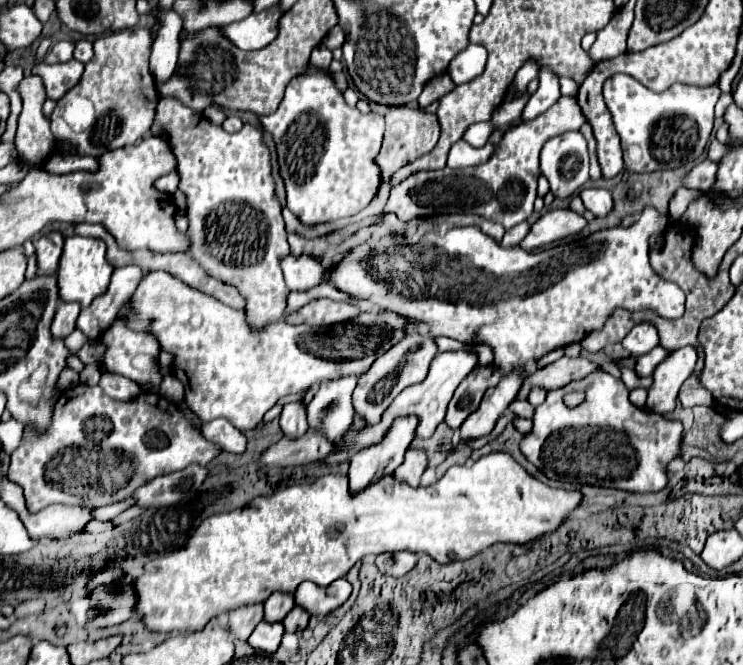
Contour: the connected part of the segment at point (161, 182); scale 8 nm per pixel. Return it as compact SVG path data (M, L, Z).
M173 170L167 175L164 175L157 179L154 183L154 186L159 191L173 195L178 189L179 184L179 175L176 170Z

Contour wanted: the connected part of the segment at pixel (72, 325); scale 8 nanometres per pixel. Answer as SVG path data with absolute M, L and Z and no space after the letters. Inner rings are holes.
M60 303L52 321L52 335L64 339L76 329L76 319L80 315L80 303Z

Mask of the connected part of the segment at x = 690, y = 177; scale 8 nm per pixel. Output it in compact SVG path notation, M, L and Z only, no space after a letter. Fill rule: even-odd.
M702 161L698 163L694 169L690 169L684 179L682 179L682 185L688 187L688 189L698 189L698 191L706 191L708 187L714 185L714 179L716 179L716 171L718 171L718 163L714 161Z

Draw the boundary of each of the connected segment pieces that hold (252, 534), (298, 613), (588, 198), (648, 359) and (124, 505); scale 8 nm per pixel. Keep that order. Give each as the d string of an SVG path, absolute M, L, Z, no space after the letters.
M490 453L462 467L450 467L442 479L428 487L410 487L404 481L386 475L370 487L350 493L346 475L322 475L314 481L288 485L272 495L260 495L250 505L228 513L218 513L200 523L186 547L158 557L146 565L142 577L136 579L138 605L144 623L152 631L200 631L212 617L236 607L264 603L270 593L294 593L302 581L330 585L344 577L356 561L366 555L384 551L428 553L438 563L470 559L494 543L528 543L540 535L554 531L566 519L566 513L580 503L580 491L564 491L544 485L528 475L508 453Z
M294 607L286 617L284 617L284 627L286 627L286 631L290 631L290 633L294 633L294 631L302 631L302 629L306 629L306 623L308 623L308 619L310 619L310 615L308 615L308 611L306 609L302 609L302 607Z
M582 189L580 191L580 197L584 201L584 207L588 211L592 211L594 215L608 215L612 211L612 195L610 191L604 191L604 189Z
M660 345L654 347L648 355L640 355L636 357L636 365L634 365L634 373L636 377L650 377L652 371L656 369L656 365L668 357L668 351L662 349Z
M124 499L120 503L114 503L114 505L106 505L106 507L100 507L100 509L94 509L94 517L96 519L114 519L116 515L120 515L122 511L126 511L128 507L132 507L132 499Z

